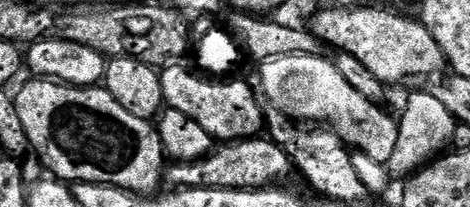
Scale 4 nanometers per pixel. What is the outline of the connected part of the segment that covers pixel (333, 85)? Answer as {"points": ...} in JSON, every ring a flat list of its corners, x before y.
{"points":[[280,56,276,60,268,60,261,63,262,88,266,92,265,101,273,109,285,114,291,120,297,120,303,124,325,124,329,129,335,130,346,142,347,146,353,148,359,154,372,156,372,160,386,164,389,163,392,152,396,152,396,140,398,139,398,124,395,115,385,114,379,103,366,100,340,76,340,72,334,66,329,57,323,56]]}

